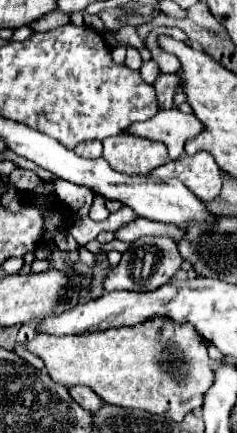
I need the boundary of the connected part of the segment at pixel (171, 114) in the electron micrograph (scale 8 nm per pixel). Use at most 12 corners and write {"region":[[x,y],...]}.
{"region":[[178,109],[130,125],[124,135],[162,141],[178,159],[184,143],[202,131]]}

